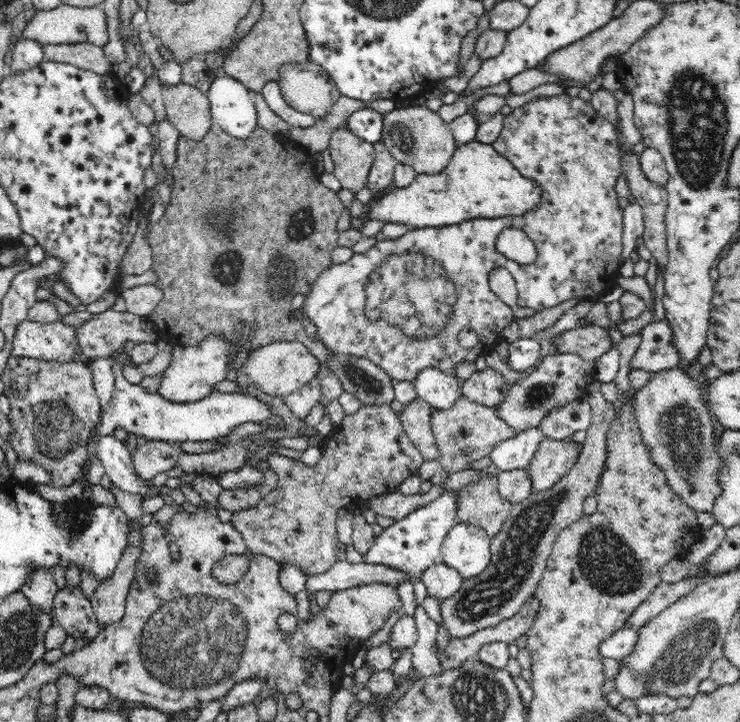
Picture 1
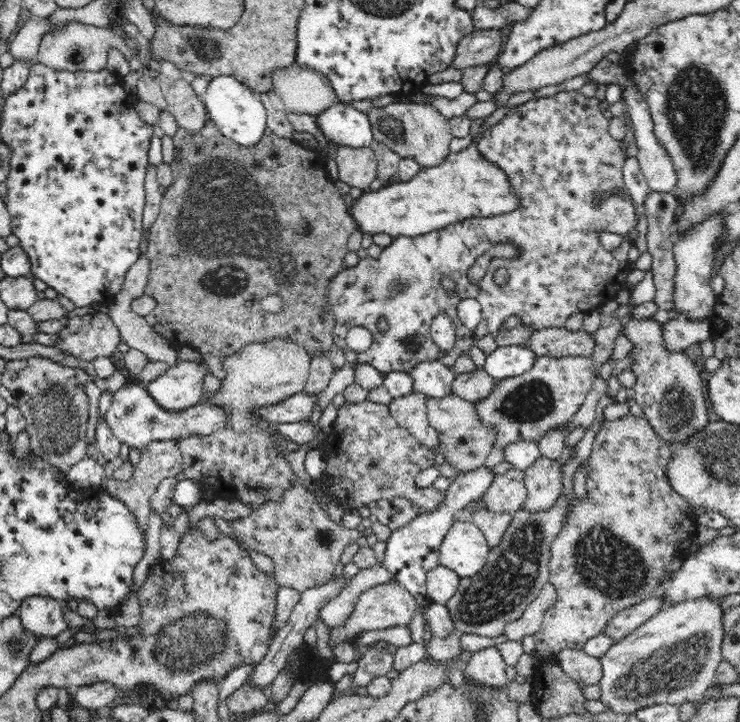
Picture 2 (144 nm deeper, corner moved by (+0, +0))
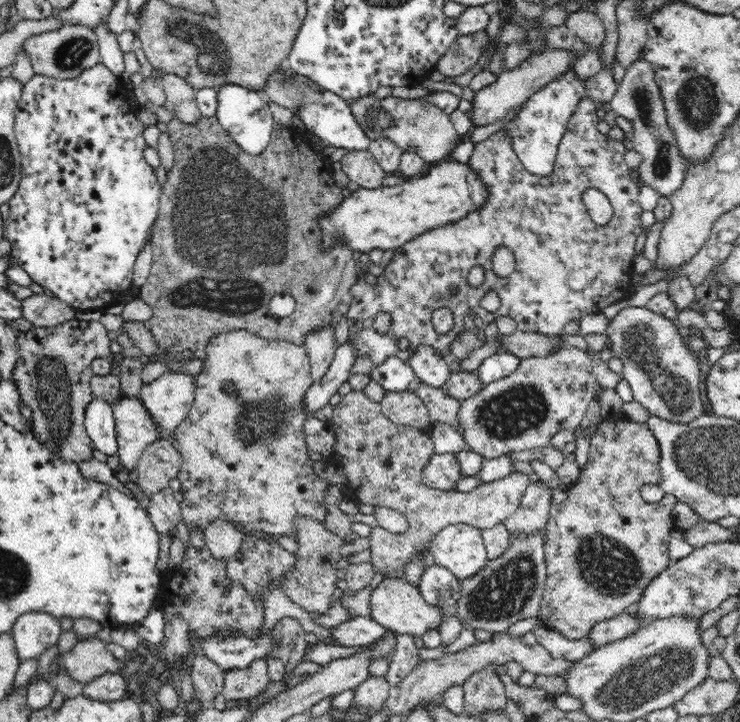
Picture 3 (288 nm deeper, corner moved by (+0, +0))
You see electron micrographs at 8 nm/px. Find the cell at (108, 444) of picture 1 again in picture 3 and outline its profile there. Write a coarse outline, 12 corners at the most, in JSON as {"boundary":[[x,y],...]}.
{"boundary":[[92,400],[86,410],[86,430],[92,448],[118,456],[114,408]]}

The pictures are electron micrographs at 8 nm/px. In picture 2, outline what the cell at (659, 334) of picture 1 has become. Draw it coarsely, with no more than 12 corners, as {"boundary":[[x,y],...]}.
{"boundary":[[710,320],[662,324],[666,352],[710,340]]}

